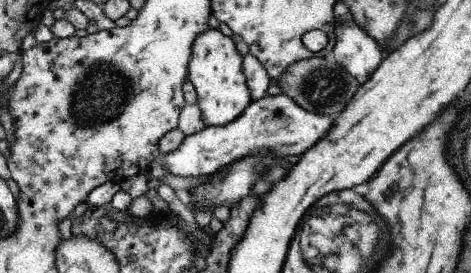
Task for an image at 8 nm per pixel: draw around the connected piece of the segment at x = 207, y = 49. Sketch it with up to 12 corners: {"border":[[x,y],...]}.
{"border":[[217,28],[190,47],[187,79],[206,126],[249,102],[242,56]]}

